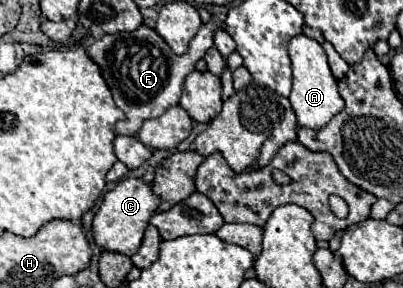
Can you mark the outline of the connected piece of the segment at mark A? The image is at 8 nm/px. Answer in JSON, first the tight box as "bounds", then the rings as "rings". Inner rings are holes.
{"bounds":[289,34,345,130],"rings":[[[299,34],[289,40],[289,58],[293,64],[293,90],[289,94],[289,102],[297,116],[297,124],[301,128],[321,130],[335,114],[343,110],[345,104],[337,92],[337,82],[329,70],[327,54],[319,42],[307,38],[305,34]]]}

